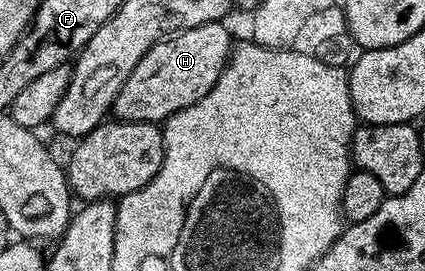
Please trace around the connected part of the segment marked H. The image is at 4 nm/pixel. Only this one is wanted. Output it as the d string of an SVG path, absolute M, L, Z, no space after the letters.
M225 21L200 24L200 28L188 28L171 34L163 42L157 42L132 68L132 76L124 80L112 107L113 113L124 122L165 123L176 112L199 102L220 80L230 58L232 41Z

